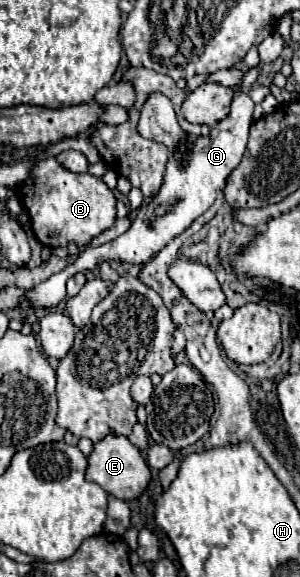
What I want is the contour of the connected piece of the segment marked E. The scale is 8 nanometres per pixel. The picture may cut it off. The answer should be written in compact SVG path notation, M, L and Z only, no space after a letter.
M108 433L104 439L94 443L94 449L86 459L88 459L86 479L98 483L106 493L110 493L122 501L136 499L150 481L150 467L142 459L140 449L134 443L130 443L130 439L124 435Z

